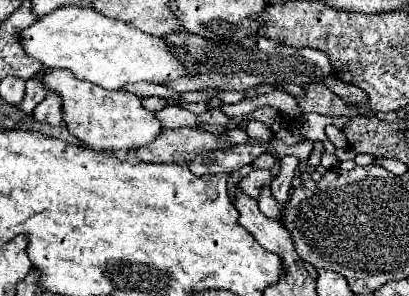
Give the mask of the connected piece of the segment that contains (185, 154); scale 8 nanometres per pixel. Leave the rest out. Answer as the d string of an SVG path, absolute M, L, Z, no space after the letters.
M178 127L178 129L162 129L152 143L128 153L134 153L140 161L148 163L188 163L198 153L218 149L222 143L238 145L248 141L250 137L242 127L228 131L224 135L212 135L208 131L194 127Z

